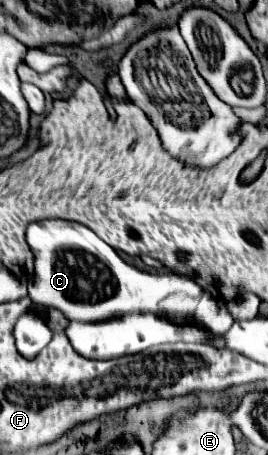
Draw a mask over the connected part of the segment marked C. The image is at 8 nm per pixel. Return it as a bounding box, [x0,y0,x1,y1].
[26,219,234,339]

